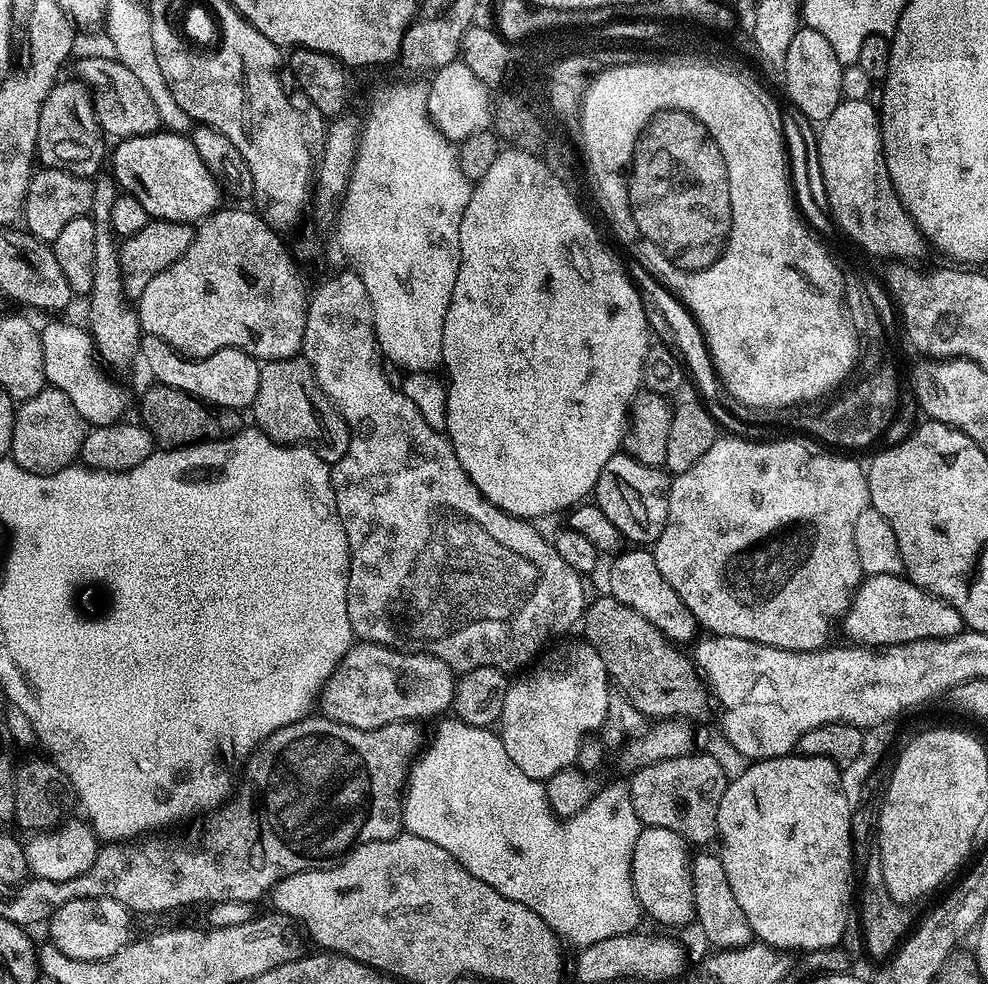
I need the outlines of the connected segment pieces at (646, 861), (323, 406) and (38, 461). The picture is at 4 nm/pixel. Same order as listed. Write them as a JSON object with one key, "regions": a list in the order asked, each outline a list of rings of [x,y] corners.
{"regions":[[[[645,827],[632,855],[632,885],[641,909],[660,924],[680,928],[693,923],[695,896],[692,889],[689,845],[674,830]]],[[[293,358],[291,360],[269,360],[267,362],[261,363],[260,365],[260,377],[258,378],[258,394],[254,398],[252,407],[250,409],[250,415],[253,416],[255,427],[259,428],[261,432],[265,432],[271,440],[276,444],[281,446],[307,446],[311,448],[314,454],[318,454],[318,458],[322,458],[330,466],[337,464],[341,458],[346,454],[348,449],[348,437],[350,435],[348,431],[348,423],[345,422],[342,417],[338,414],[338,410],[331,404],[330,401],[326,398],[326,394],[318,386],[318,382],[314,378],[312,373],[312,368],[309,366],[307,360],[303,358]]],[[[46,386],[38,394],[34,394],[34,398],[23,401],[15,409],[12,417],[12,450],[10,459],[18,466],[22,466],[22,470],[26,470],[30,474],[49,476],[63,468],[73,467],[77,463],[82,450],[85,431],[86,421],[82,418],[82,414],[78,414],[78,410],[74,410],[74,402],[70,402],[70,398],[66,398],[66,394],[62,394],[62,390]]]]}

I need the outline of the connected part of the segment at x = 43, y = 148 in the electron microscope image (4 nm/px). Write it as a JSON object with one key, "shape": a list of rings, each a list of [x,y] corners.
{"shape":[[[64,78],[56,83],[42,106],[42,114],[38,118],[36,154],[45,168],[57,168],[75,176],[92,178],[101,171],[100,163],[106,160],[106,134],[100,129],[88,85],[79,79],[71,79]]]}

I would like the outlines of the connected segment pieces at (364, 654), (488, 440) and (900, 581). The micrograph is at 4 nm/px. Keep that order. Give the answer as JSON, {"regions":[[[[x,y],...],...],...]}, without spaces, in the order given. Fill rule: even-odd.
{"regions":[[[[356,642],[344,655],[332,677],[325,682],[318,697],[318,708],[334,722],[342,722],[358,730],[378,730],[387,724],[421,722],[427,716],[439,717],[451,709],[456,681],[452,668],[433,656],[420,652],[397,652],[394,648],[383,648],[380,644]]],[[[511,146],[505,147],[498,154],[498,158],[494,158],[494,163],[490,166],[490,170],[486,170],[484,177],[475,181],[472,189],[472,197],[466,206],[466,214],[462,218],[462,226],[460,227],[460,269],[458,270],[458,278],[454,282],[454,294],[450,298],[450,306],[446,310],[446,322],[442,326],[442,361],[443,371],[448,371],[446,375],[446,384],[448,389],[448,413],[446,414],[446,422],[448,427],[446,435],[454,454],[458,454],[458,462],[462,462],[462,470],[466,470],[466,474],[470,474],[470,482],[474,482],[474,486],[478,486],[478,490],[490,502],[494,502],[494,506],[498,506],[503,512],[508,512],[511,516],[521,518],[536,518],[532,516],[552,516],[555,512],[571,509],[573,506],[579,505],[585,499],[584,496],[593,491],[598,482],[598,474],[602,474],[602,466],[606,466],[606,462],[610,462],[610,458],[617,455],[621,451],[622,441],[626,436],[626,421],[630,411],[630,405],[633,396],[641,391],[642,381],[644,379],[644,358],[650,347],[650,329],[646,322],[646,310],[644,309],[646,300],[639,288],[636,287],[631,275],[623,268],[618,261],[612,257],[612,252],[606,245],[600,241],[600,236],[596,233],[594,225],[588,221],[586,213],[580,209],[578,201],[572,197],[573,189],[569,185],[563,184],[558,177],[553,176],[548,165],[538,156],[531,156],[529,152],[524,152],[520,148]],[[525,492],[530,499],[536,500],[540,496],[537,504],[524,504],[524,500],[520,495]]],[[[903,575],[870,576],[861,579],[858,587],[850,596],[850,603],[843,613],[844,632],[849,636],[849,641],[860,646],[883,646],[886,644],[905,644],[915,640],[945,640],[951,636],[965,631],[964,619],[945,600],[938,600],[930,592],[924,592],[918,585]]]]}

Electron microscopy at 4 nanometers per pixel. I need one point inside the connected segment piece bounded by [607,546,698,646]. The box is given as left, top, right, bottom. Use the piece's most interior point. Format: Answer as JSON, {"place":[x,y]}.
{"place":[634,580]}

